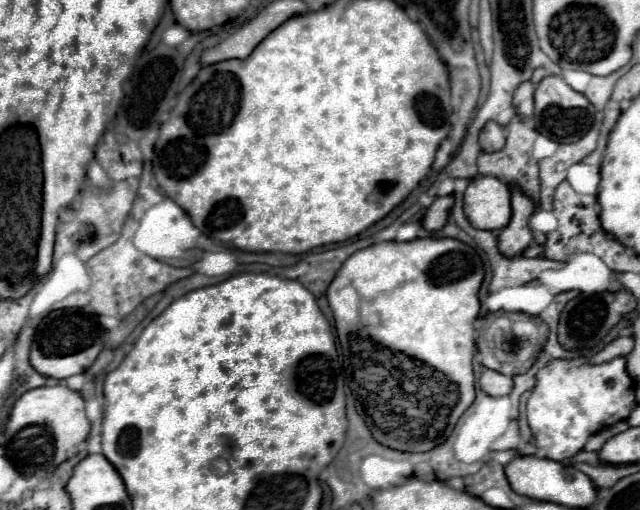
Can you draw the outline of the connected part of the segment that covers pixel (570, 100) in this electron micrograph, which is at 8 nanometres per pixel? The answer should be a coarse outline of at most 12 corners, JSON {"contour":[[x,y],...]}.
{"contour":[[560,76],[534,92],[536,130],[556,142],[580,140],[594,106]]}

